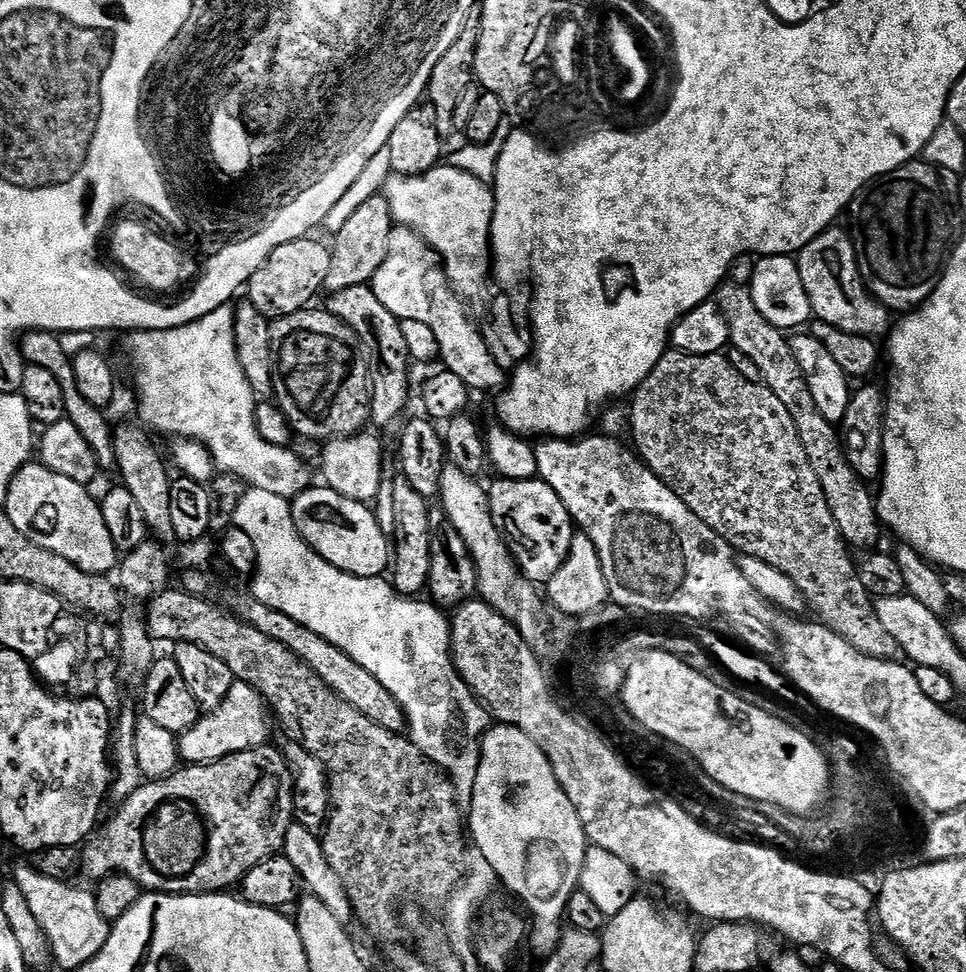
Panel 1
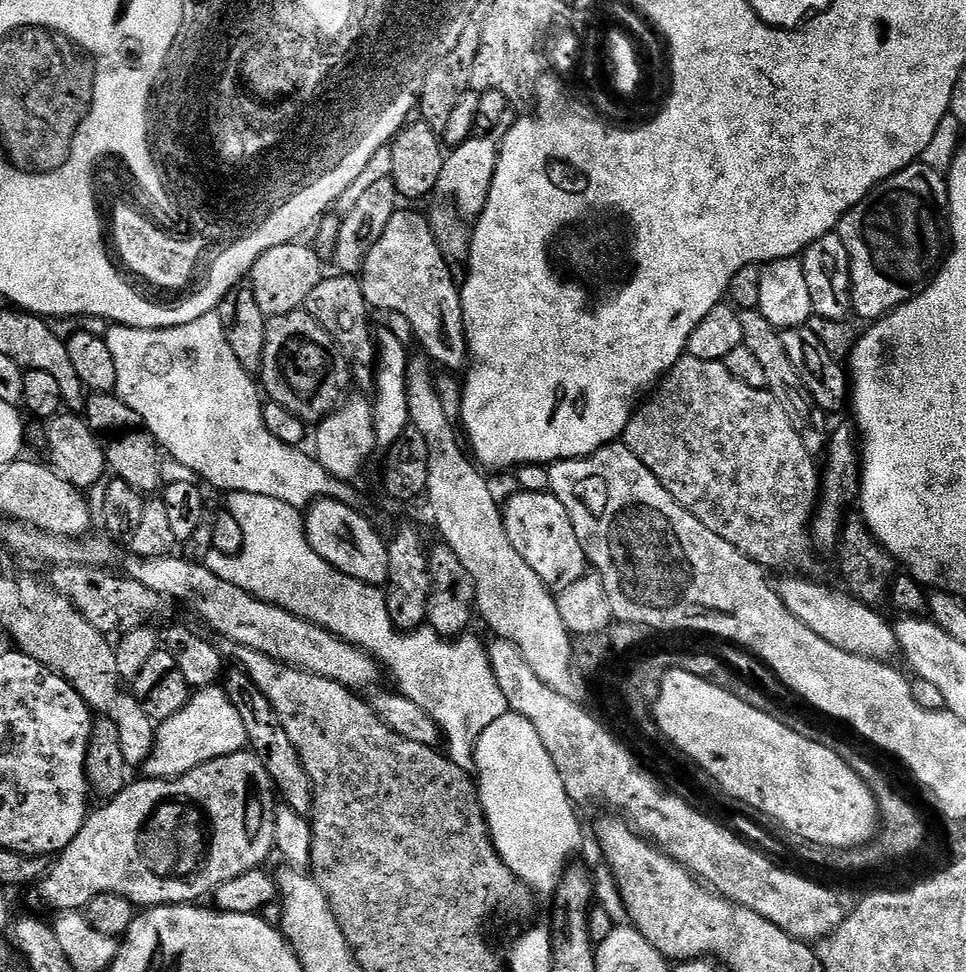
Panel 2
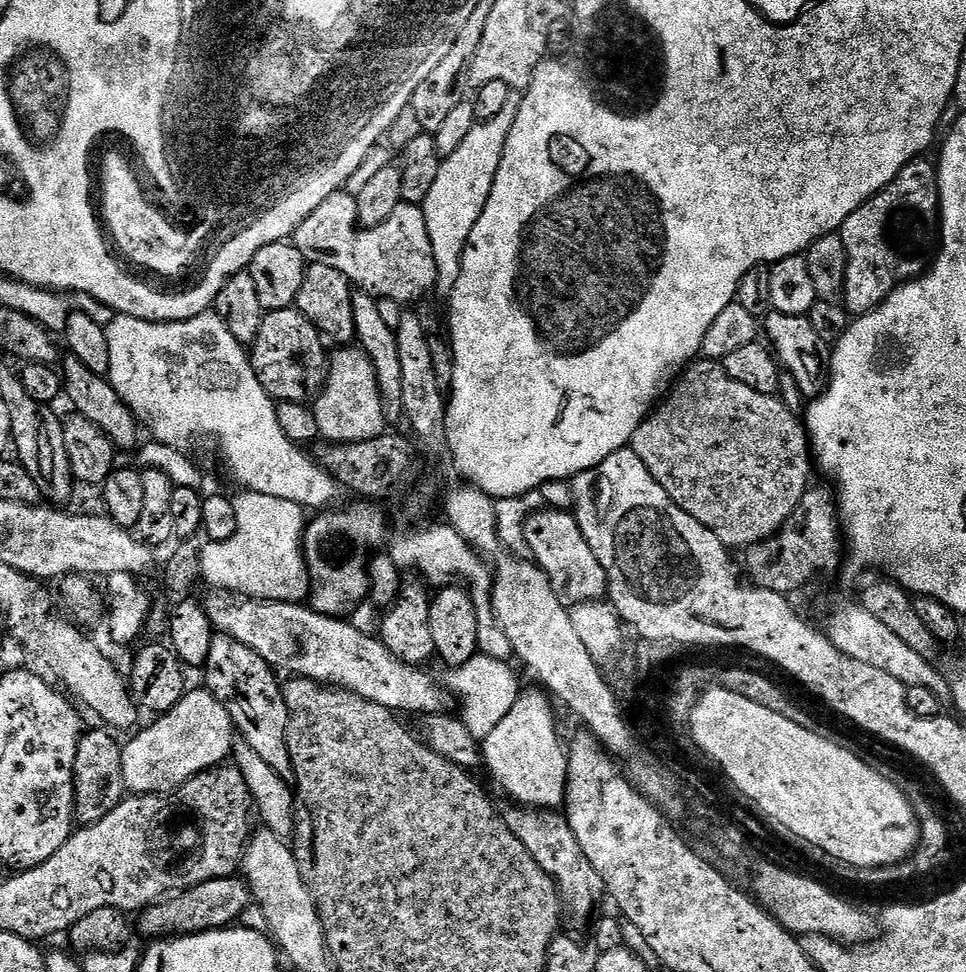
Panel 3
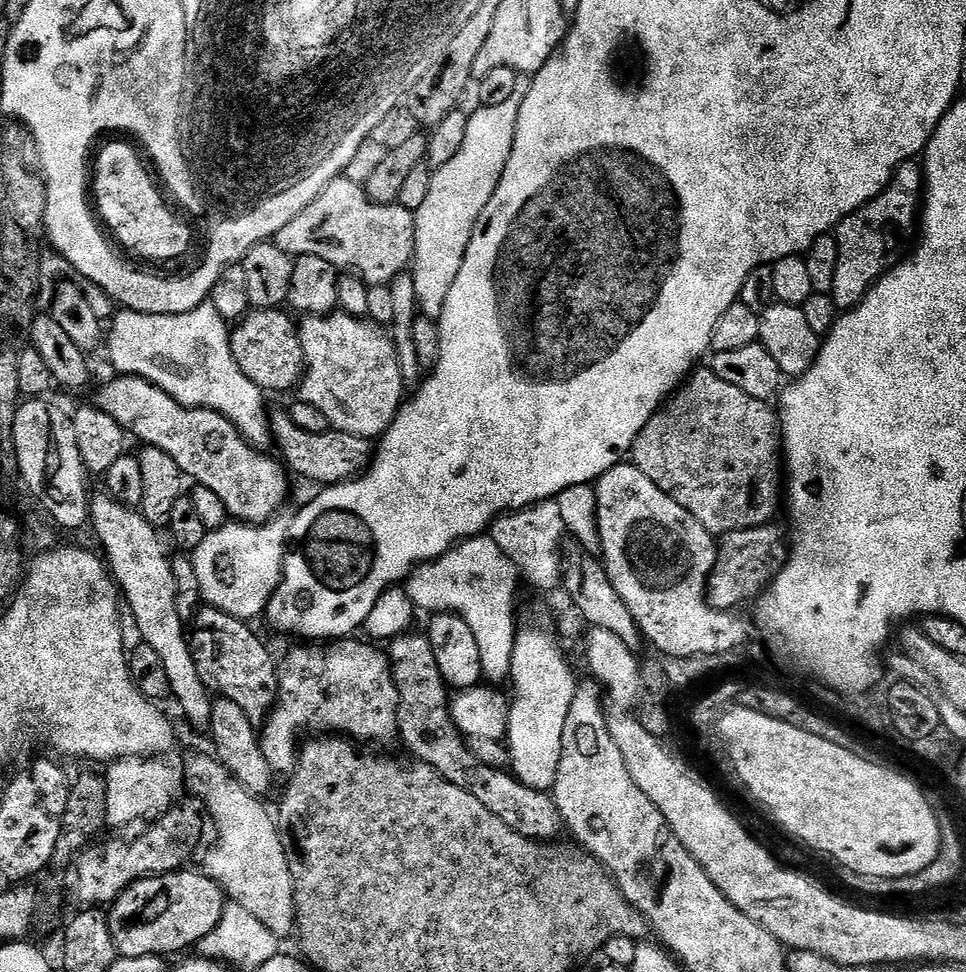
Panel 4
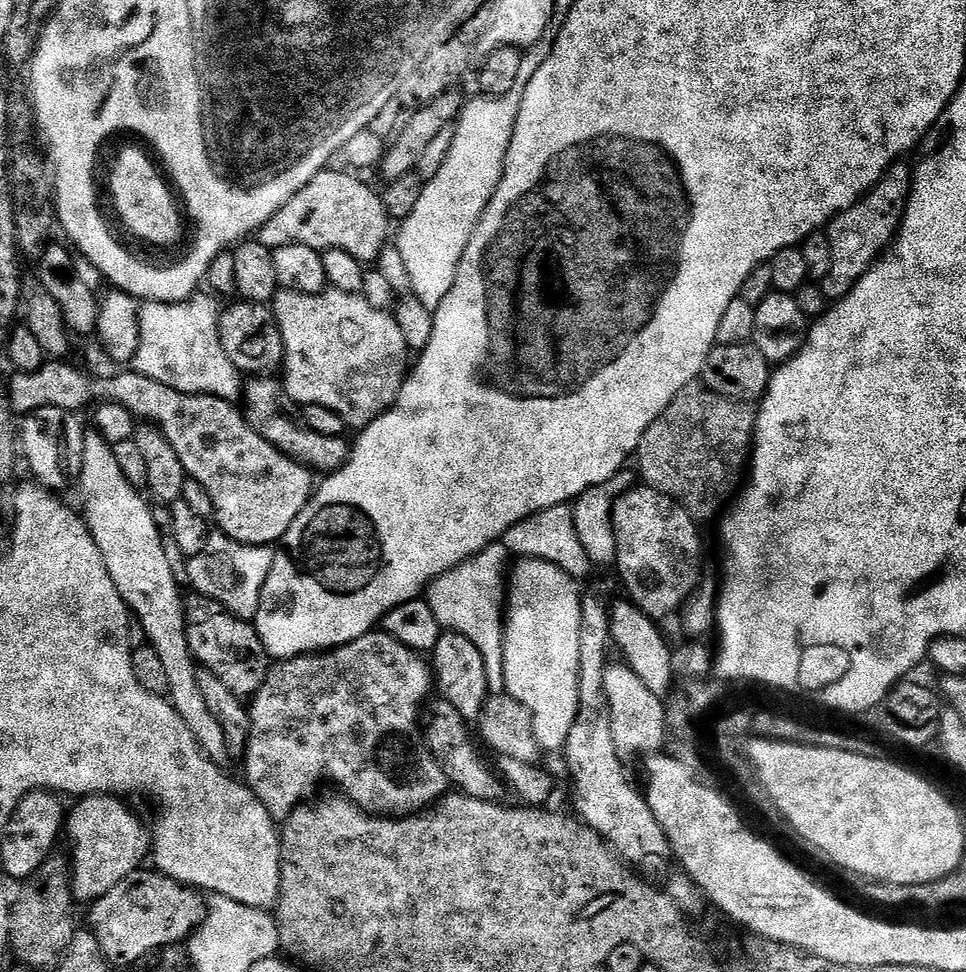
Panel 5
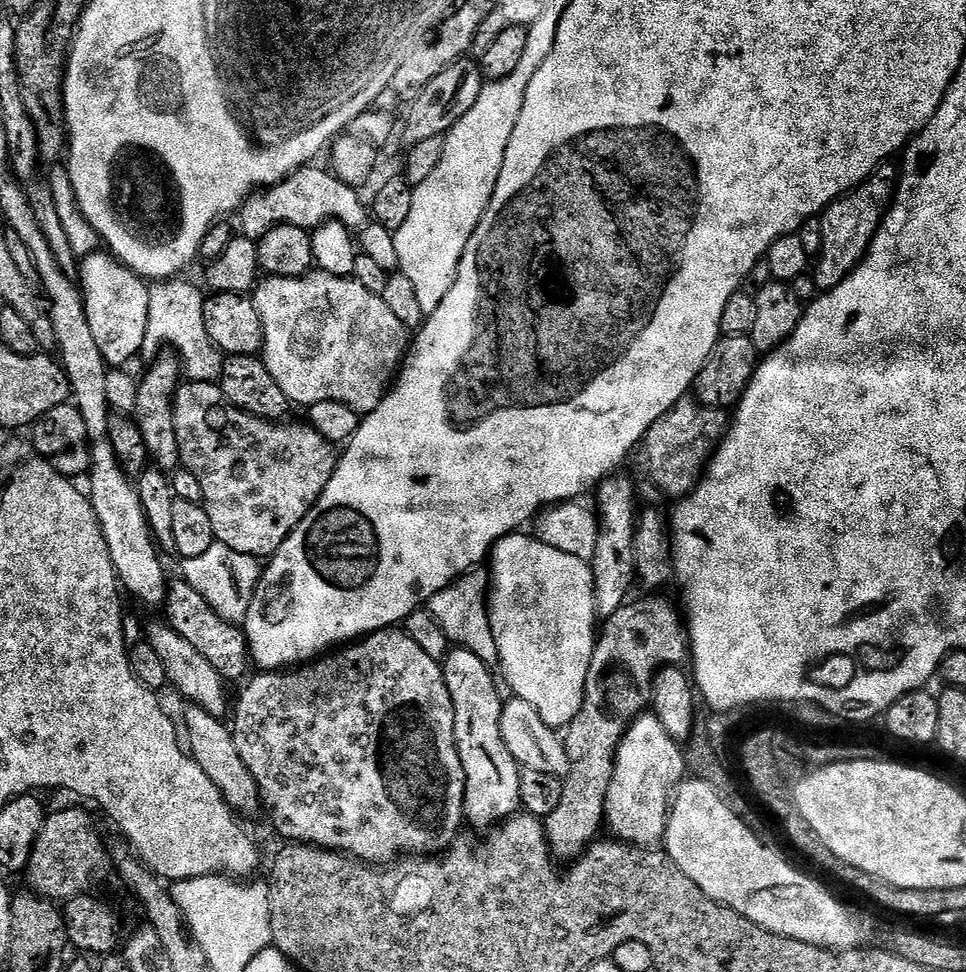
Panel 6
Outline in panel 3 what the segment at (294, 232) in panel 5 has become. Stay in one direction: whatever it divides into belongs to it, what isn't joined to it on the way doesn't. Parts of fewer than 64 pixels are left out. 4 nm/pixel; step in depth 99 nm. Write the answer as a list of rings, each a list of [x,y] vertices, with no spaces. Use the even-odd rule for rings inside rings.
[[[346,190],[330,194],[302,226],[290,238],[290,243],[313,264],[334,266],[346,279],[353,289],[363,295],[375,296],[377,300],[393,300],[401,306],[412,306],[415,300],[420,300],[436,287],[436,263],[434,262],[434,246],[430,246],[430,234],[426,230],[424,209],[419,204],[401,203],[382,222],[382,226],[359,228],[356,223],[356,198]]]

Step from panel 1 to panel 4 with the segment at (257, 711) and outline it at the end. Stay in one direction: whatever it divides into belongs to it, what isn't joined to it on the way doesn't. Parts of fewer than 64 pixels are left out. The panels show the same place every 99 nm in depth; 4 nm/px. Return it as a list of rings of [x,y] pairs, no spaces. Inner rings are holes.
[[[131,756],[115,760],[107,765],[108,774],[103,777],[105,784],[105,825],[110,829],[124,828],[135,820],[155,822],[177,803],[176,795],[182,792],[182,772],[168,758],[145,758]]]

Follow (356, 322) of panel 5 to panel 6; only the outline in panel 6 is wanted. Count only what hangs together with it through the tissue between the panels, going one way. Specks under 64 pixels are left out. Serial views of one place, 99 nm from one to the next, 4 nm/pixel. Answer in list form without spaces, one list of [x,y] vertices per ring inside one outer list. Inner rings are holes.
[[[313,270],[307,276],[261,279],[254,289],[254,299],[264,331],[264,365],[274,382],[282,386],[282,394],[286,394],[289,402],[307,406],[333,400],[361,414],[372,412],[382,403],[410,348],[409,329],[398,322],[390,306],[386,306],[383,295],[366,290],[366,286],[356,283],[355,279]]]

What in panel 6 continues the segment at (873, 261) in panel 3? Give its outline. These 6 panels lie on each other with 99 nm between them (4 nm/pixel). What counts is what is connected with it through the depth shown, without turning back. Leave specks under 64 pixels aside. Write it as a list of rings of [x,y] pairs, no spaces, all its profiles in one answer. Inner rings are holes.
[[[892,162],[881,164],[864,179],[859,188],[847,196],[841,196],[820,213],[818,219],[822,226],[822,246],[819,256],[815,257],[811,277],[821,293],[834,290],[834,286],[841,284],[863,262],[899,184],[899,167]]]

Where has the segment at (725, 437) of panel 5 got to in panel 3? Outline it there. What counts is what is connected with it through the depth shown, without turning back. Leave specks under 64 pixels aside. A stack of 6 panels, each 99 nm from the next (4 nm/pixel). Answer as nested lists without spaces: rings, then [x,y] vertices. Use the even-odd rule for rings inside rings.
[[[700,358],[689,363],[675,377],[674,383],[667,389],[666,395],[653,407],[646,419],[638,426],[638,430],[634,430],[632,435],[630,445],[632,452],[638,454],[638,458],[642,458],[646,470],[650,470],[650,474],[659,482],[662,490],[666,490],[668,497],[679,508],[686,510],[686,514],[690,514],[690,518],[702,522],[702,526],[706,526],[706,530],[714,533],[718,542],[725,544],[729,550],[743,550],[773,536],[786,522],[786,518],[790,518],[790,514],[794,514],[798,502],[810,487],[808,479],[811,478],[812,472],[814,473],[814,466],[810,461],[810,441],[805,425],[801,421],[800,424],[796,421],[795,414],[780,399],[779,395],[758,394],[758,390],[750,390],[750,386],[742,386],[742,382],[734,382],[734,378],[725,374],[719,363]]]

